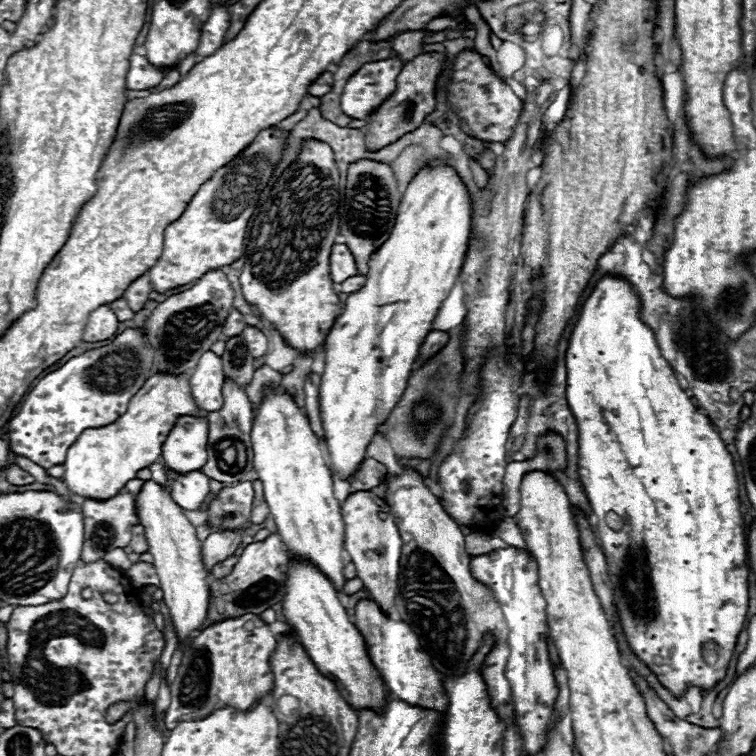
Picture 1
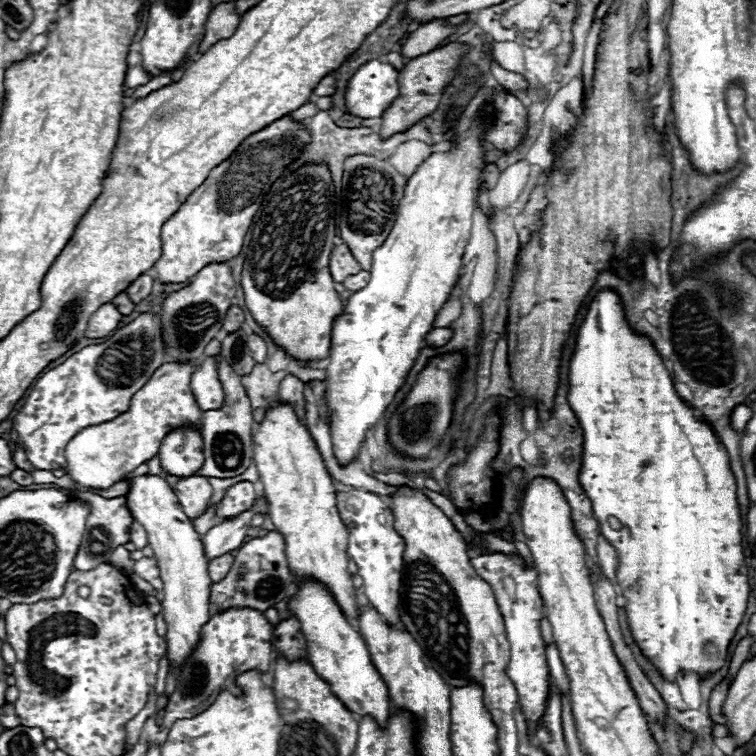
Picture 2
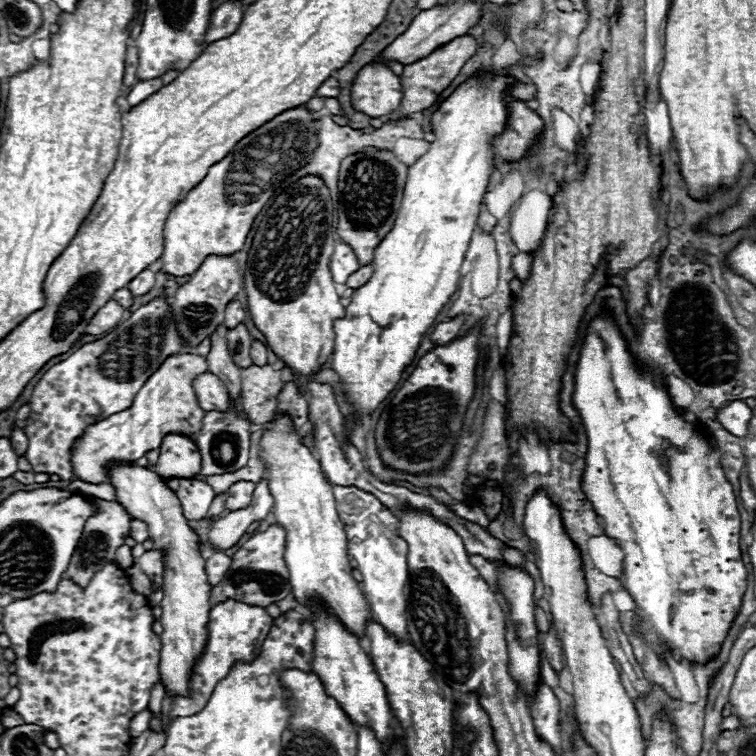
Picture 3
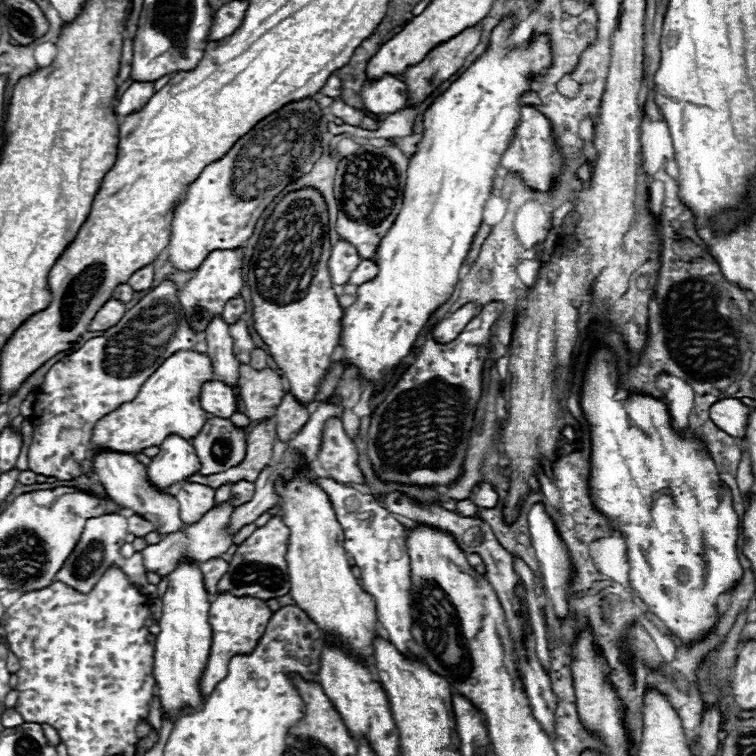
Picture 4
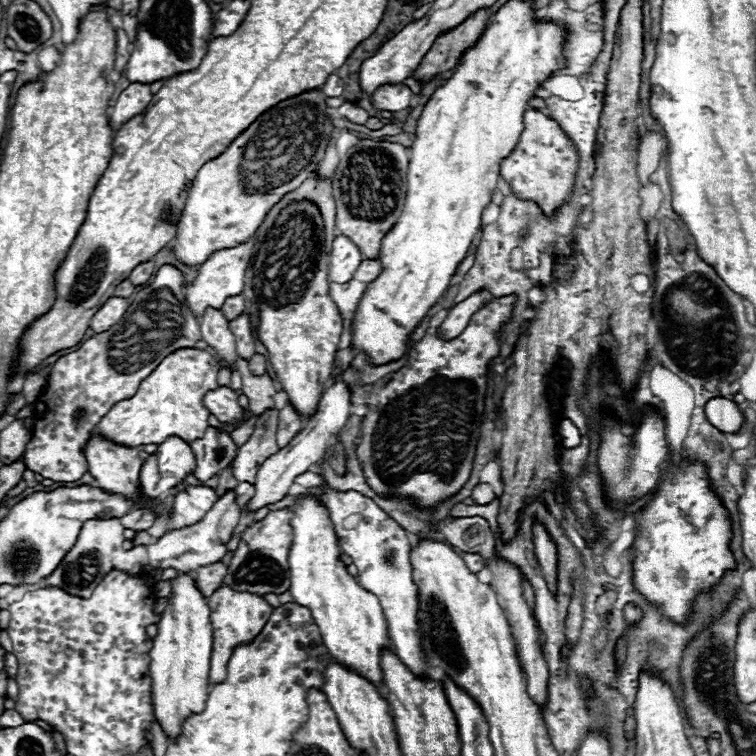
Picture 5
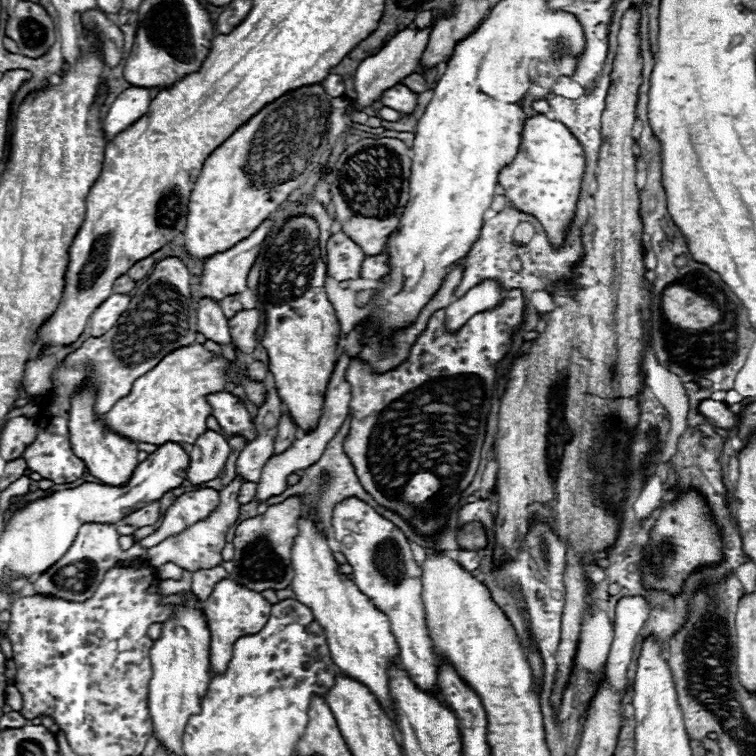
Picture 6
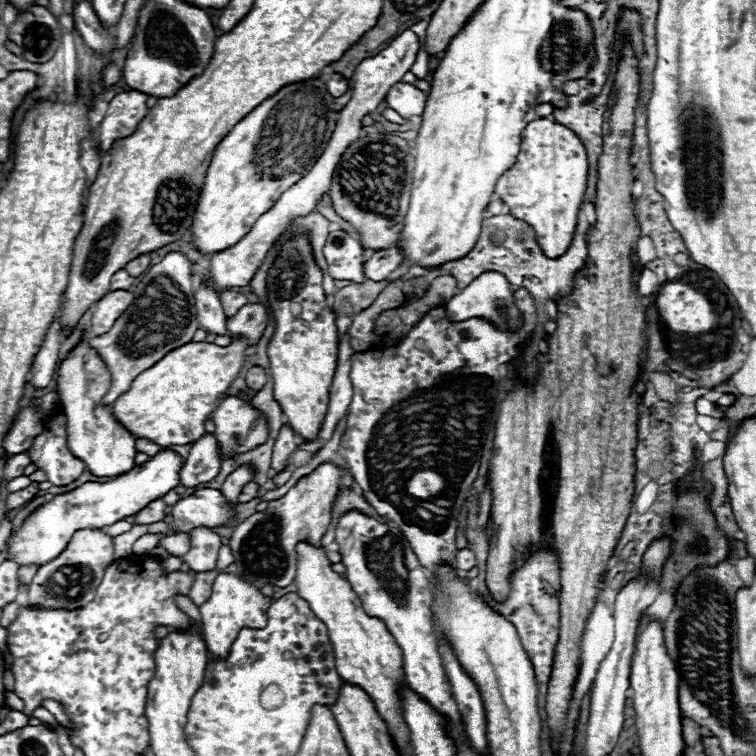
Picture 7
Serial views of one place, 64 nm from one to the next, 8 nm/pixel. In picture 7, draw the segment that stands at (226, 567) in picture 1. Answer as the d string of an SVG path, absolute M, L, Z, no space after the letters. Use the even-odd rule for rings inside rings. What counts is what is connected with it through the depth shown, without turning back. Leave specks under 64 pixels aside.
M210 570L210 572L200 572L196 574L196 580L190 588L190 600L196 604L196 606L202 606L210 594L212 594L212 584L214 584L214 578L216 578L216 570Z

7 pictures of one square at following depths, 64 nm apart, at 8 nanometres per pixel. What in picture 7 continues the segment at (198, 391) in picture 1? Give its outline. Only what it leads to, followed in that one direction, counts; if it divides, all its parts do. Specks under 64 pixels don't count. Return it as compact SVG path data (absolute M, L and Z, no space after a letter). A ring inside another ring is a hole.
M236 396L218 398L212 418L216 426L214 436L222 458L240 456L268 440L268 418L258 408Z

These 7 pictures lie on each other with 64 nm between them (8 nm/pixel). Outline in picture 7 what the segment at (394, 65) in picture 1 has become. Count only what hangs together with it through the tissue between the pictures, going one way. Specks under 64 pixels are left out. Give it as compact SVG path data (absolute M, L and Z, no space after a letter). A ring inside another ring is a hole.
M398 82L390 88L390 92L386 94L386 106L396 110L402 118L410 118L410 116L420 116L426 104L426 92L418 90L412 84L406 82Z

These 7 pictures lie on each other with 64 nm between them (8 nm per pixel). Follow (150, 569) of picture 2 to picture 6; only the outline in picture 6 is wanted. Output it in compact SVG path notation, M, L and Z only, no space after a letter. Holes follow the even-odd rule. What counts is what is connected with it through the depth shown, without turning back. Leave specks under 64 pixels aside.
M236 476L226 488L220 490L220 506L218 506L218 510L212 514L212 518L208 518L208 520L204 520L204 522L196 522L196 524L190 526L188 530L184 530L184 532L180 532L180 534L176 534L176 536L170 536L170 538L166 538L164 542L160 542L158 546L150 548L150 550L146 552L148 562L150 562L152 566L162 566L164 562L176 562L178 566L182 566L182 568L186 568L186 570L190 570L190 572L218 566L218 564L222 562L220 552L222 552L222 548L224 548L224 544L226 544L226 530L228 530L228 528L236 522L236 518L238 518L238 508L240 508L240 504L238 504L236 498L238 498L240 486L242 486L244 482L246 482L246 480L244 480L242 476Z

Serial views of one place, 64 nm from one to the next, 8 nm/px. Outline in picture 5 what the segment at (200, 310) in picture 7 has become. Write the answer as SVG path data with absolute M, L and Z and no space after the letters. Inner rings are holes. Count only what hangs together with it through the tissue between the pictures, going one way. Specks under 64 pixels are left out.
M216 308L204 310L204 316L200 318L200 332L202 332L202 338L220 354L226 366L230 366L236 360L234 336L228 328L228 320L220 310Z

